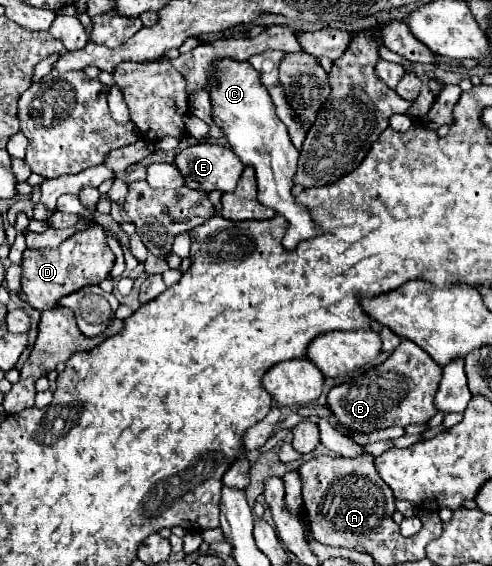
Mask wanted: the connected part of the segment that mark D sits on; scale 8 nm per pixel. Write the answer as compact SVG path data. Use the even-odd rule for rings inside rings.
M94 224L82 232L76 232L56 248L48 250L30 250L26 248L22 258L22 276L18 298L30 304L34 310L50 310L56 306L60 296L68 296L90 284L100 284L108 278L114 266L114 252L106 242L104 228Z

